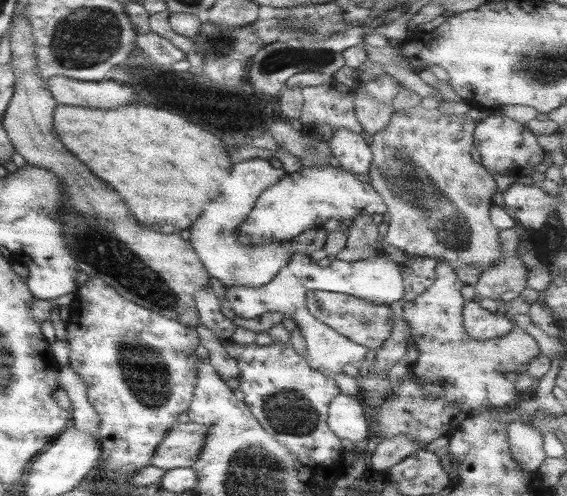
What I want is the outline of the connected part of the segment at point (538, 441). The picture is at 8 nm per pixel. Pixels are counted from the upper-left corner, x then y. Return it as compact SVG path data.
M513 421L506 425L507 447L509 447L509 455L515 463L521 464L526 472L536 473L537 468L545 459L542 451L542 435L539 430L529 423Z

